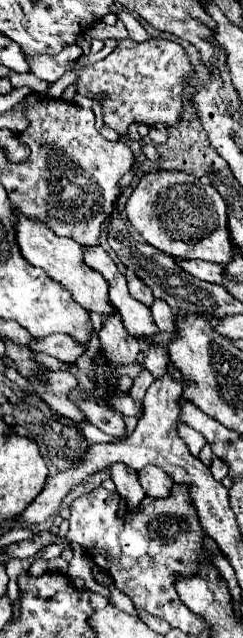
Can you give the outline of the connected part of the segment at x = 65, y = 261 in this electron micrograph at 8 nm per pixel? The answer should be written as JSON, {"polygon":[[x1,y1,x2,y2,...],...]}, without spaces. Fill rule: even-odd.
{"polygon":[[16,211,16,215,20,217,16,231,18,231,18,245,20,245,24,259,28,259,34,267,46,269,52,279,56,279,58,283,68,287,72,293,72,299,76,303,80,303,84,309,96,311,100,317,110,317,112,313,116,313,116,307,108,299,106,279,102,275,98,275,94,269,86,267,86,263,82,259,82,245,80,243,54,235,52,229,48,229,44,223,38,223,34,219,26,219,18,211]]}

